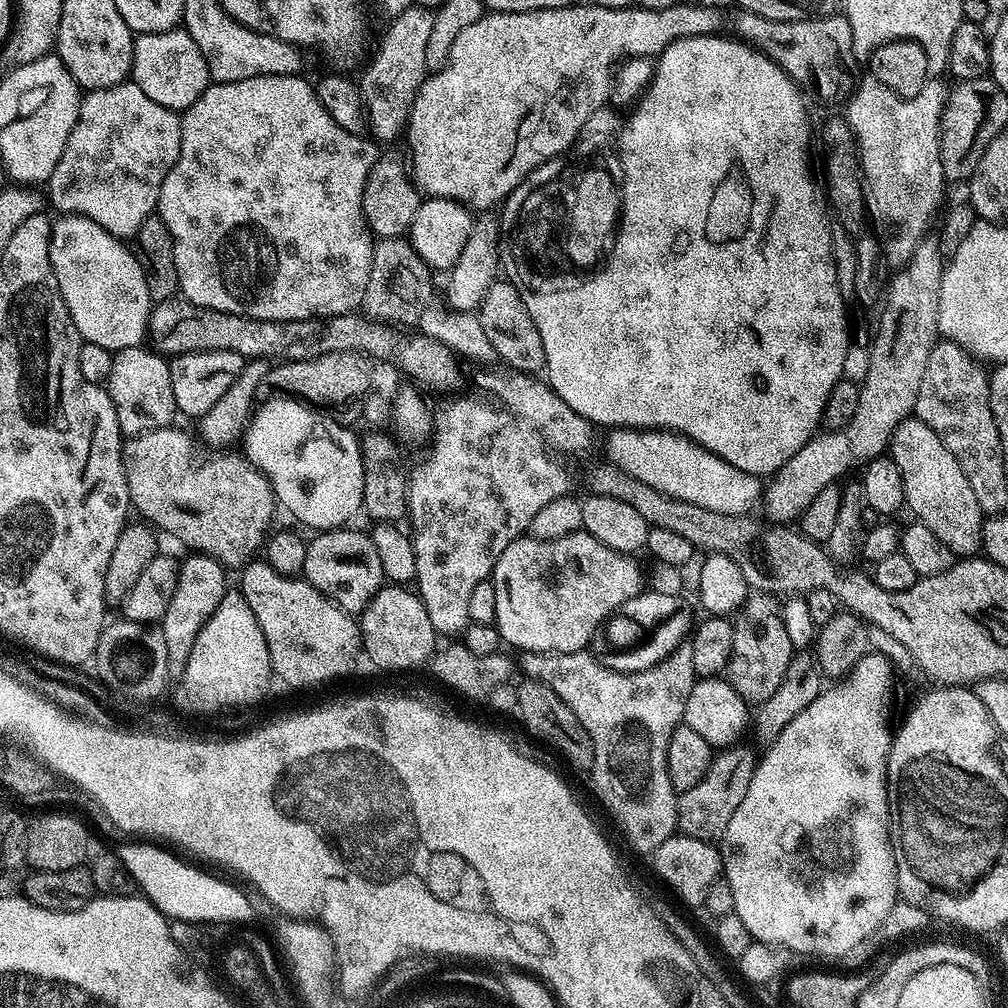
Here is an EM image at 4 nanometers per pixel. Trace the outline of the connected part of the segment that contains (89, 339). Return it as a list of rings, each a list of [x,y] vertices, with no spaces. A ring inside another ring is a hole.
[[[65,213],[65,214],[59,215],[53,221],[52,230],[51,230],[51,242],[50,242],[50,262],[51,262],[51,268],[54,270],[55,277],[58,278],[59,292],[62,294],[63,301],[66,302],[69,319],[74,322],[75,328],[78,330],[81,336],[81,339],[85,343],[96,345],[96,346],[103,346],[106,349],[112,350],[113,352],[117,352],[126,348],[139,347],[143,343],[143,340],[145,339],[146,331],[147,331],[148,316],[152,309],[152,301],[148,294],[148,286],[146,286],[146,278],[145,278],[145,274],[142,273],[141,264],[138,263],[135,253],[129,247],[127,249],[123,244],[125,243],[119,237],[111,235],[108,231],[102,229],[102,226],[99,226],[96,222],[94,222],[93,219],[86,218],[85,216],[78,215],[76,213]]]

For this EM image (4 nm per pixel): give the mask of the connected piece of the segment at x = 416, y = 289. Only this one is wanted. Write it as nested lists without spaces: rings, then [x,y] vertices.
[[[380,238],[372,250],[370,281],[366,284],[363,307],[373,318],[398,326],[415,325],[433,300],[433,269],[414,250],[411,239]]]

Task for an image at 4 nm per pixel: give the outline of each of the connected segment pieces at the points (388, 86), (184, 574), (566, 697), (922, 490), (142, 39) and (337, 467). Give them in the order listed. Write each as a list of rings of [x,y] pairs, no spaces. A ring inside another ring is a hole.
[[[413,6],[411,8],[407,8],[406,10],[402,10],[402,14],[398,14],[397,16],[391,17],[390,23],[392,25],[389,26],[388,29],[384,32],[384,37],[380,40],[380,49],[377,50],[376,53],[372,56],[372,61],[368,64],[368,69],[364,72],[364,77],[359,77],[358,83],[360,86],[360,93],[362,94],[362,98],[364,99],[364,108],[366,111],[366,120],[370,127],[370,132],[372,128],[371,135],[375,137],[377,141],[380,140],[392,140],[396,135],[403,133],[405,131],[408,116],[412,113],[412,107],[414,106],[414,98],[418,94],[418,90],[424,85],[426,77],[429,75],[428,67],[426,66],[426,42],[430,38],[430,30],[434,26],[434,22],[432,21],[433,13],[429,11],[427,8],[422,8],[419,6]]]
[[[188,554],[188,557],[183,557],[178,586],[174,586],[174,598],[170,598],[170,606],[166,606],[166,614],[158,622],[162,638],[166,638],[166,670],[169,681],[183,681],[190,654],[194,650],[194,642],[202,626],[206,626],[214,610],[218,610],[224,593],[229,591],[230,584],[224,581],[224,575],[224,565],[214,558],[203,554]]]
[[[685,642],[680,645],[676,651],[670,653],[662,662],[658,662],[654,666],[650,666],[641,672],[619,672],[618,670],[610,670],[606,666],[602,666],[592,655],[591,651],[582,652],[526,652],[519,657],[518,668],[525,673],[527,679],[536,680],[540,684],[550,686],[550,690],[554,690],[554,694],[558,694],[558,698],[562,698],[562,702],[566,702],[566,706],[570,706],[570,710],[574,710],[574,718],[578,718],[578,722],[582,722],[582,726],[586,726],[586,734],[590,734],[590,738],[594,742],[594,762],[590,769],[592,775],[592,784],[596,787],[596,796],[604,803],[604,808],[610,815],[616,819],[618,827],[624,831],[624,836],[644,854],[652,853],[655,848],[662,846],[662,842],[666,842],[666,838],[677,835],[676,826],[676,802],[678,793],[670,782],[670,774],[668,773],[668,747],[670,746],[670,738],[674,734],[674,730],[682,723],[684,719],[684,711],[686,710],[686,698],[690,698],[690,690],[696,685],[697,675],[694,670],[694,654],[692,653],[691,643]]]
[[[915,418],[903,420],[894,430],[890,455],[902,470],[902,486],[907,511],[912,511],[917,521],[931,530],[941,542],[950,546],[953,557],[972,558],[981,551],[985,515],[978,506],[974,489],[970,487],[958,458],[946,450],[946,442],[926,426],[926,422]]]
[[[179,27],[168,32],[141,32],[132,41],[131,83],[143,90],[158,106],[166,106],[171,112],[180,114],[190,107],[208,88],[210,77],[206,58],[198,50],[198,42]]]
[[[268,398],[264,405],[257,407],[253,411],[247,428],[244,429],[242,437],[242,449],[243,455],[248,459],[260,473],[270,482],[272,492],[277,498],[279,507],[284,508],[297,520],[300,524],[305,524],[308,528],[316,528],[312,530],[336,530],[341,526],[349,523],[348,519],[351,518],[355,512],[361,511],[364,502],[364,475],[362,474],[362,454],[360,453],[360,441],[357,433],[352,433],[351,427],[339,424],[336,420],[333,420],[331,416],[325,414],[323,411],[317,410],[301,401],[293,400],[291,398]]]

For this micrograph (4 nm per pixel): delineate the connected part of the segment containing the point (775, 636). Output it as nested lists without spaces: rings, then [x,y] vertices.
[[[768,594],[749,595],[732,620],[734,650],[730,654],[726,679],[728,685],[749,706],[766,702],[766,698],[770,698],[770,694],[774,694],[774,690],[782,686],[782,678],[786,678],[786,670],[794,659],[790,634],[786,634],[780,617],[781,605],[772,600],[775,599]]]

